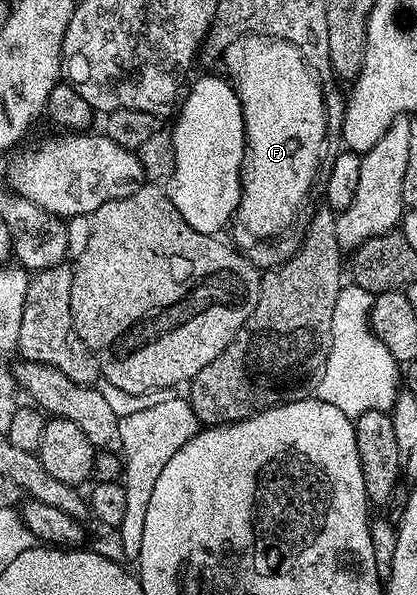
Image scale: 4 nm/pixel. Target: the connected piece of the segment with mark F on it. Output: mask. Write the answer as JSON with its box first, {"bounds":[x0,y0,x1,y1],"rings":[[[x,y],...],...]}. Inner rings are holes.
{"bounds":[224,40,327,268],"rings":[[[249,40],[229,49],[229,64],[224,73],[231,79],[237,92],[245,121],[245,156],[241,166],[241,199],[236,214],[231,219],[232,241],[254,266],[272,268],[281,266],[301,246],[307,225],[305,201],[309,189],[317,178],[321,166],[321,149],[325,146],[325,121],[327,115],[321,109],[317,88],[312,78],[305,74],[296,51],[281,43]]]}

